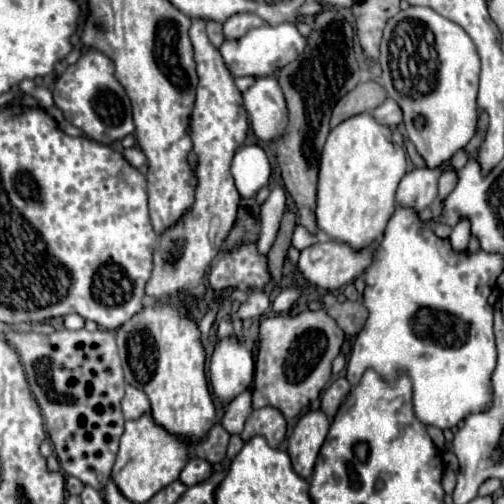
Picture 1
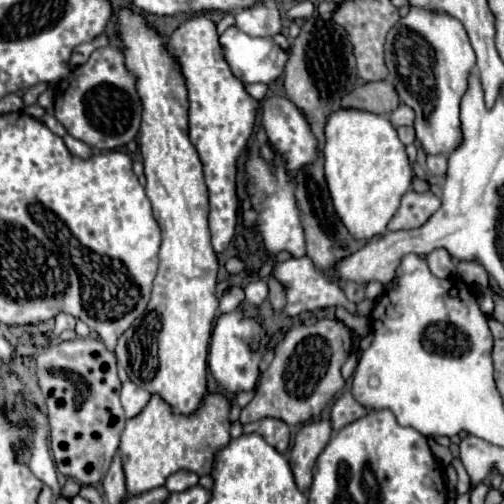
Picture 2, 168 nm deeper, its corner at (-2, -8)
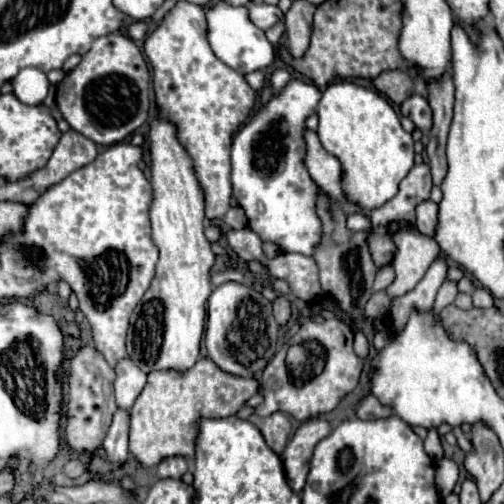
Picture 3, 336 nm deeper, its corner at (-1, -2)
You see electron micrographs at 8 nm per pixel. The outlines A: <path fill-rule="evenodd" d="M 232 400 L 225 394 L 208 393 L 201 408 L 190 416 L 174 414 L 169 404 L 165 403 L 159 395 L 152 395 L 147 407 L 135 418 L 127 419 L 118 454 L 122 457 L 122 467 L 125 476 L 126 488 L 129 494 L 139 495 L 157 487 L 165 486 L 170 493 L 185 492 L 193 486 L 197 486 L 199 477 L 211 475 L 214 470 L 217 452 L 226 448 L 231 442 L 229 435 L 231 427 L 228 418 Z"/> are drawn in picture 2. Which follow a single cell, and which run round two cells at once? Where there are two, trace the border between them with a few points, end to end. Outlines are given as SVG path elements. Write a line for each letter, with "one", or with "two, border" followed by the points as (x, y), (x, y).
A: two, border (199, 476), (194, 471), (180, 469), (166, 479), (165, 485)

